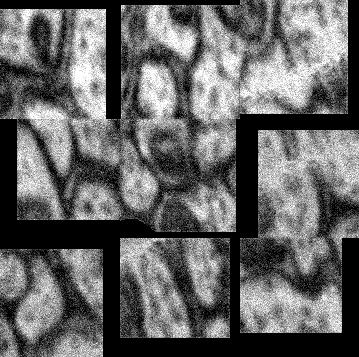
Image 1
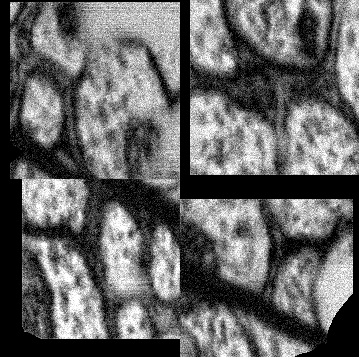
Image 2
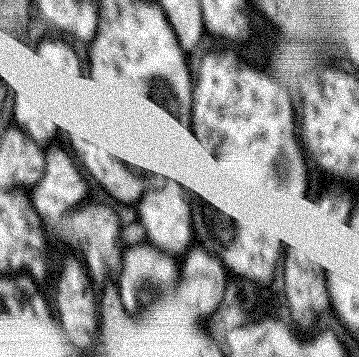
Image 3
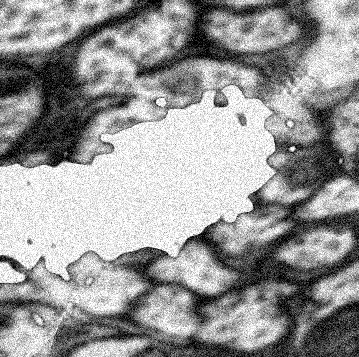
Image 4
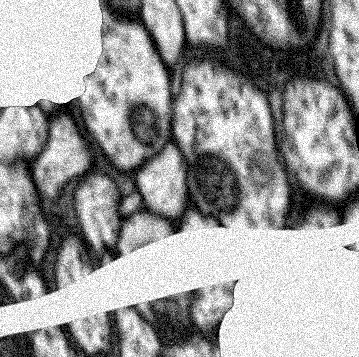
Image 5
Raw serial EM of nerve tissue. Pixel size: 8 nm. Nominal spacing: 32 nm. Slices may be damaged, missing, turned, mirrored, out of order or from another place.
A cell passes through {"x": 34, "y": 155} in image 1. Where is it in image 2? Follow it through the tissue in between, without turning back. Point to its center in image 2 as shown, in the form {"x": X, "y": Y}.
{"x": 127, "y": 131}

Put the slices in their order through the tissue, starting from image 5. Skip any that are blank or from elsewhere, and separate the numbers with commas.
5, 4, 3, 2, 1

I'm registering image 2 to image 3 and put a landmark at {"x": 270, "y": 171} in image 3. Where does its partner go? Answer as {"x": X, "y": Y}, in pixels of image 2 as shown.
{"x": 235, "y": 239}

